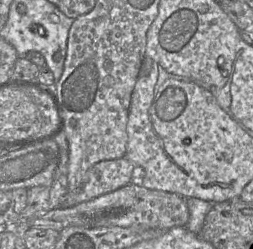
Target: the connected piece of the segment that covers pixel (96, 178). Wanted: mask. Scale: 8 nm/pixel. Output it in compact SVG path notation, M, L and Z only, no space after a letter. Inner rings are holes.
M122 157L93 165L85 174L82 185L61 198L58 208L67 208L113 192L131 183L134 164Z

